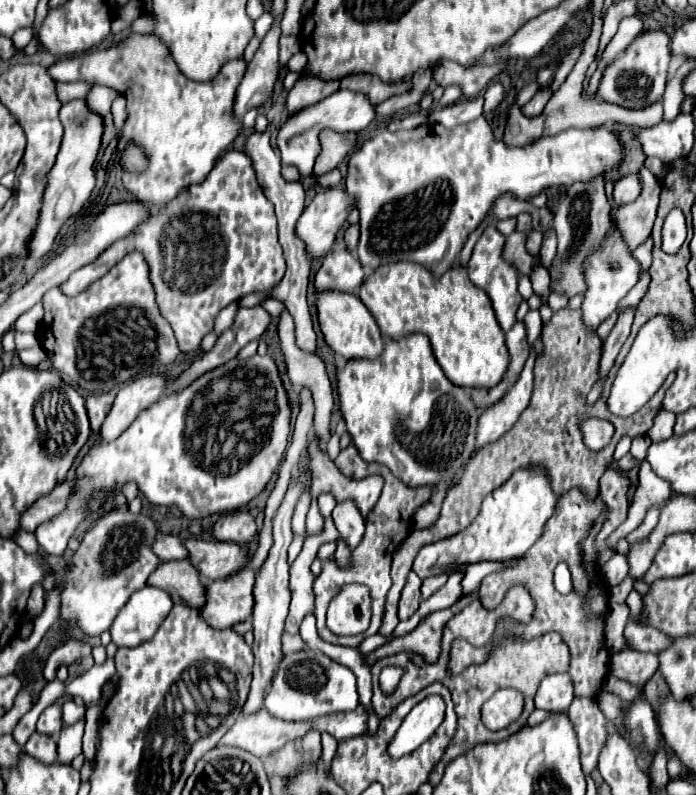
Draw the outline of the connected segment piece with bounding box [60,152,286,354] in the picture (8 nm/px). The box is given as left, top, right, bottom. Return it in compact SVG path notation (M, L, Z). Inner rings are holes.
M240 152L222 154L204 182L182 190L148 222L142 222L136 232L108 246L92 264L76 270L60 290L82 292L132 250L140 250L148 260L156 304L172 326L184 354L198 350L200 340L212 330L214 316L222 308L246 294L272 290L286 270L272 202L260 190L250 160Z

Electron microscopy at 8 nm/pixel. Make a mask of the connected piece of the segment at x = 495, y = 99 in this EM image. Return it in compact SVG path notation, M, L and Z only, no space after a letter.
M490 84L488 90L486 90L486 94L484 94L484 98L486 98L484 110L486 110L486 112L494 110L494 108L500 104L500 100L504 98L504 86L502 86L502 84Z

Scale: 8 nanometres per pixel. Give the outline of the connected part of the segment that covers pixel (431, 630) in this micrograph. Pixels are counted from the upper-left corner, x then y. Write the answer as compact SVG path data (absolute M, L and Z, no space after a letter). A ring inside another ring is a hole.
M468 594L464 598L460 598L454 606L446 608L446 610L436 610L432 614L428 614L426 618L420 620L420 624L398 638L388 640L384 646L380 646L378 650L370 652L368 658L372 658L374 662L386 654L390 654L388 650L418 650L420 654L424 654L424 658L428 658L428 662L436 662L438 654L440 654L440 638L442 638L442 628L448 622L448 618L452 618L454 614L458 614L464 606L468 606L472 600L476 600L478 594Z

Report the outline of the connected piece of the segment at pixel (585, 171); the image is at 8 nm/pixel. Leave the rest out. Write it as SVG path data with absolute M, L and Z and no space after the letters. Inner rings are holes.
M476 118L474 122L450 130L438 130L434 124L424 124L408 132L384 130L356 148L348 160L346 190L356 198L362 226L358 258L368 272L382 264L410 260L426 266L434 276L440 276L454 264L468 234L488 216L500 194L512 192L516 198L526 200L540 190L572 186L572 182L590 182L592 178L620 168L622 162L624 146L618 134L608 128L568 128L556 136L540 138L522 148L508 148L494 140L484 118Z

